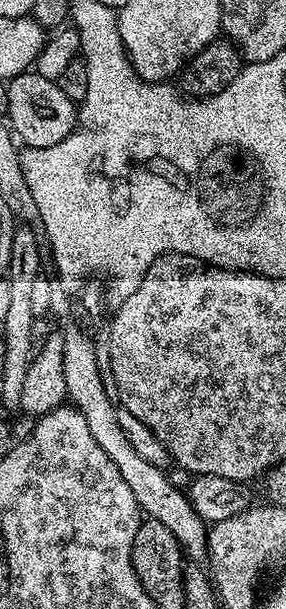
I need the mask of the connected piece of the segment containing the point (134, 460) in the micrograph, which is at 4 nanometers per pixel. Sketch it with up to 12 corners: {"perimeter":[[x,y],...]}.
{"perimeter":[[62,325],[69,404],[116,463],[149,520],[189,560],[210,556],[207,522],[169,472],[140,459],[89,335]]}

